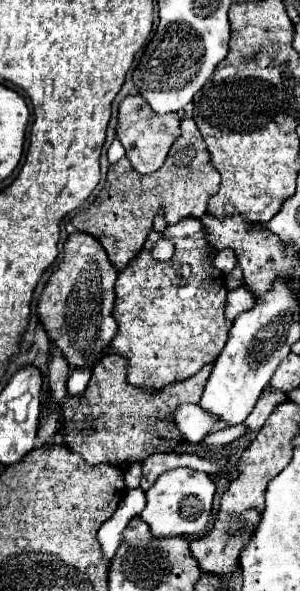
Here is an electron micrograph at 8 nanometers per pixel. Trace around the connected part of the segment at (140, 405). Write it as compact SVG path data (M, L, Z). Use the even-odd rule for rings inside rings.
M109 353L95 367L91 381L81 397L67 395L63 403L65 445L83 455L89 465L111 463L111 459L123 459L133 463L135 459L147 459L151 453L171 453L181 435L171 423L171 411L179 403L199 403L211 365L203 367L195 377L163 387L157 393L149 393L141 387L127 383L127 363L123 357Z

